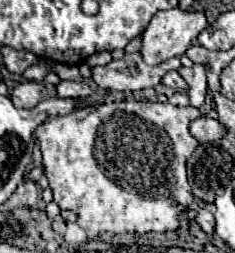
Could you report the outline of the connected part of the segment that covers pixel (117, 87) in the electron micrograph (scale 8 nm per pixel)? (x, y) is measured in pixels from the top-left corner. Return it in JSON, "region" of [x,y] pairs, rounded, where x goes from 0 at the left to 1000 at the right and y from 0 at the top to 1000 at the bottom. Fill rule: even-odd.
{"region":[[[596,209],[528,217],[511,241],[468,241],[460,257],[391,265],[391,312],[417,344],[460,360],[596,360],[621,344],[664,344],[698,289],[766,273],[774,249],[757,225],[715,233],[681,257],[613,257]]]}

